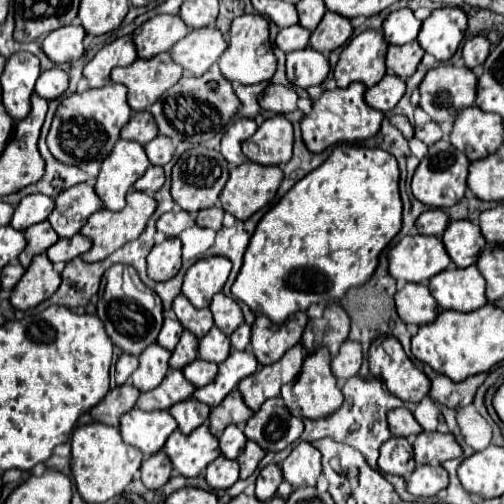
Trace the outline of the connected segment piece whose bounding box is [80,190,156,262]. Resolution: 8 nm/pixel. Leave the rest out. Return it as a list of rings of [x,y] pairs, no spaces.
[[[130,190],[128,196],[126,196],[124,210],[118,210],[118,212],[98,210],[98,212],[94,212],[88,218],[88,222],[84,224],[84,228],[80,230],[80,234],[84,234],[86,238],[92,240],[92,248],[86,254],[82,254],[80,258],[86,260],[86,262],[100,262],[106,256],[110,256],[112,252],[116,252],[118,248],[122,248],[126,242],[138,238],[138,234],[142,234],[148,218],[154,214],[154,210],[156,210],[156,200],[152,196],[136,192],[136,190]]]

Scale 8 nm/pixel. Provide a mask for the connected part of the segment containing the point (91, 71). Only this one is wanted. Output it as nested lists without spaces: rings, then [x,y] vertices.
[[[122,36],[102,50],[84,66],[84,78],[88,80],[90,88],[102,88],[110,82],[110,70],[116,66],[128,66],[136,60],[136,48],[132,36]]]

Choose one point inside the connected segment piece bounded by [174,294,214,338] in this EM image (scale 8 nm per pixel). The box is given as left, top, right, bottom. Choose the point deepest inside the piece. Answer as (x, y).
(197, 321)

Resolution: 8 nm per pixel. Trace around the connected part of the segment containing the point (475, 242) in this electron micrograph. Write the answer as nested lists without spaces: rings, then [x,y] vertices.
[[[456,220],[450,222],[442,236],[444,248],[452,262],[458,268],[472,266],[478,260],[478,254],[484,250],[486,240],[482,238],[480,226],[470,220]]]

